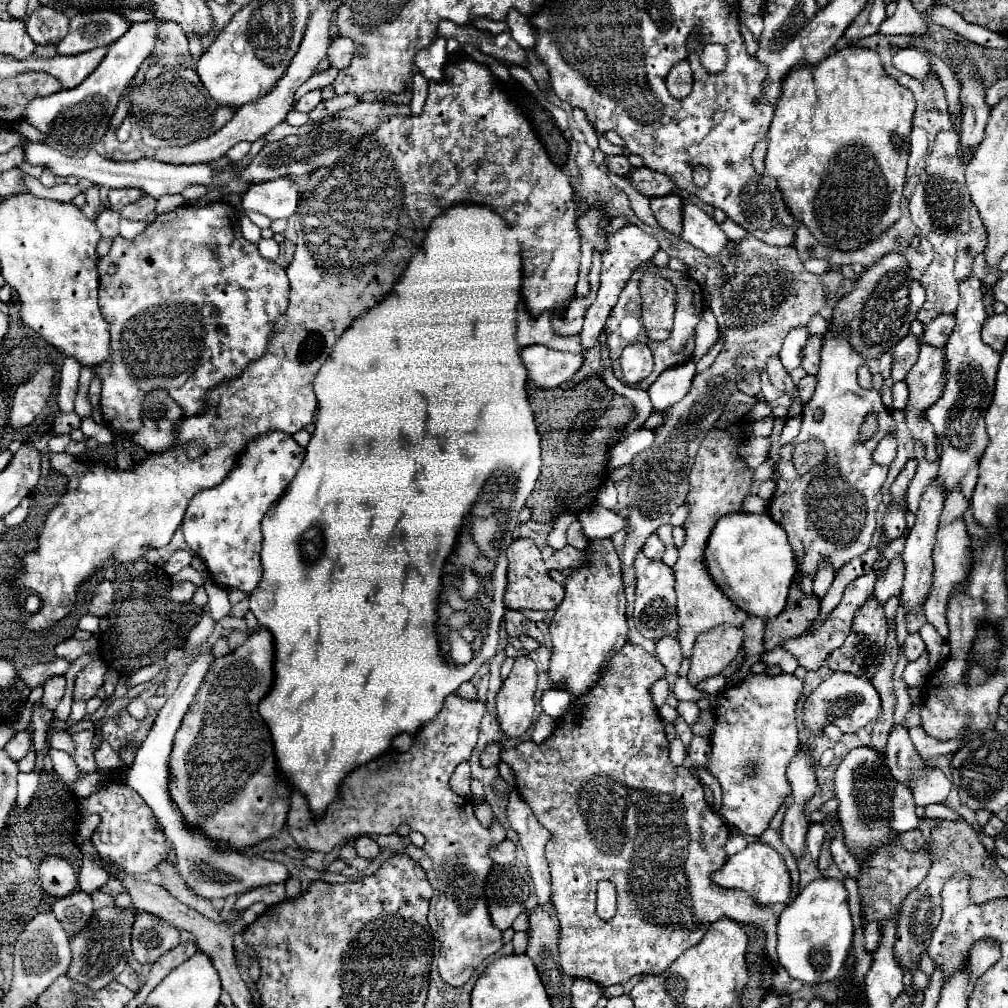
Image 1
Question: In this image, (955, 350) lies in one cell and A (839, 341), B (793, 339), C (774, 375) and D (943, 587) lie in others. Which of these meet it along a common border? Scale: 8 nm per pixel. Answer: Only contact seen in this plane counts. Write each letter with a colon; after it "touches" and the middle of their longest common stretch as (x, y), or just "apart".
A: apart
B: apart
C: apart
D: touches (961, 490)

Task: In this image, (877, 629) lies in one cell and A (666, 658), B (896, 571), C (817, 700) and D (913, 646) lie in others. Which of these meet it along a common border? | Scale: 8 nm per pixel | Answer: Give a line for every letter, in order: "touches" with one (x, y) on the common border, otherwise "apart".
A: apart
B: touches (877, 600)
C: touches (852, 674)
D: apart

